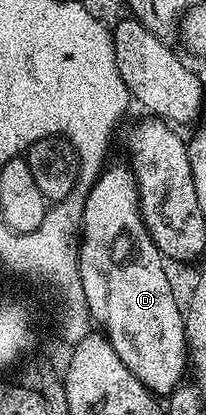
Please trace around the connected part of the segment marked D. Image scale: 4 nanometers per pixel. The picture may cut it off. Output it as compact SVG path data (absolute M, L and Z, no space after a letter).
M107 164L96 183L85 194L82 202L82 232L78 247L78 270L84 287L84 299L90 308L91 318L98 321L101 332L116 347L116 355L155 395L169 395L183 384L182 376L188 373L186 348L186 318L183 306L174 298L174 285L166 274L167 258L156 247L146 229L142 209L138 205L138 184L129 164Z

